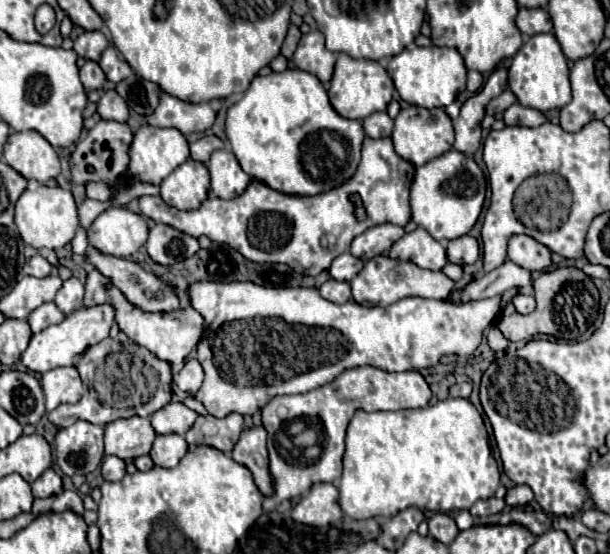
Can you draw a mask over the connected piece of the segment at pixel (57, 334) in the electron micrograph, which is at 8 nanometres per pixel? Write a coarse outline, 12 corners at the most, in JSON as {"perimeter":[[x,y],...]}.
{"perimeter":[[113,307],[79,309],[33,335],[31,373],[75,365],[109,337]]}

